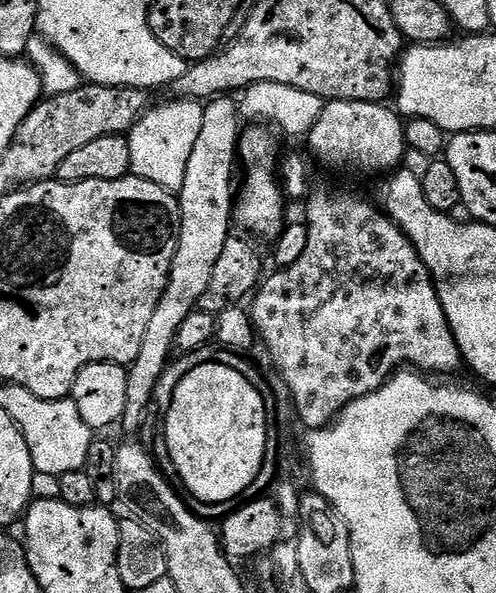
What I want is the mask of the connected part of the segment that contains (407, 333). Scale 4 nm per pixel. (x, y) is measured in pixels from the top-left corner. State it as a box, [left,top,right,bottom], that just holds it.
[250,190,462,431]

